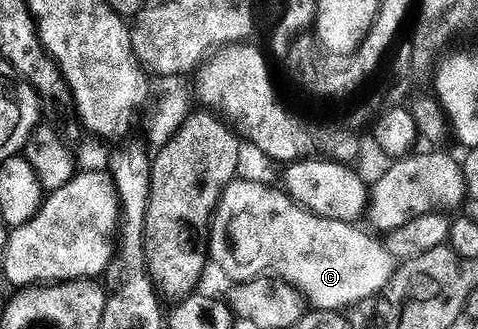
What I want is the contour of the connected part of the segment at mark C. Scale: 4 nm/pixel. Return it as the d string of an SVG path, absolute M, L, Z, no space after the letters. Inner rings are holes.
M237 177L226 185L213 213L211 226L207 231L207 255L212 262L213 259L217 262L218 269L234 284L268 276L272 272L276 278L286 281L301 292L316 310L344 312L380 295L395 279L395 260L386 250L384 242L377 237L368 239L357 227L338 219L324 219L305 210L293 202L284 190L274 189L267 184L253 184Z

